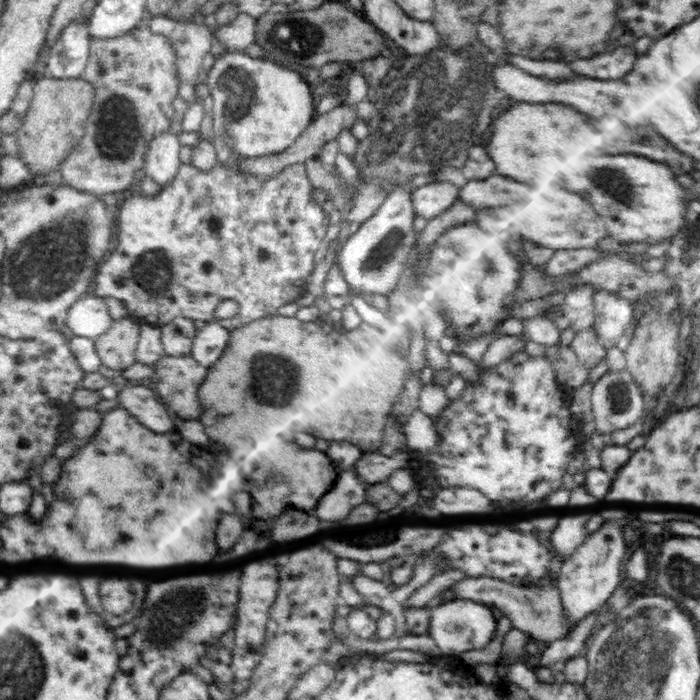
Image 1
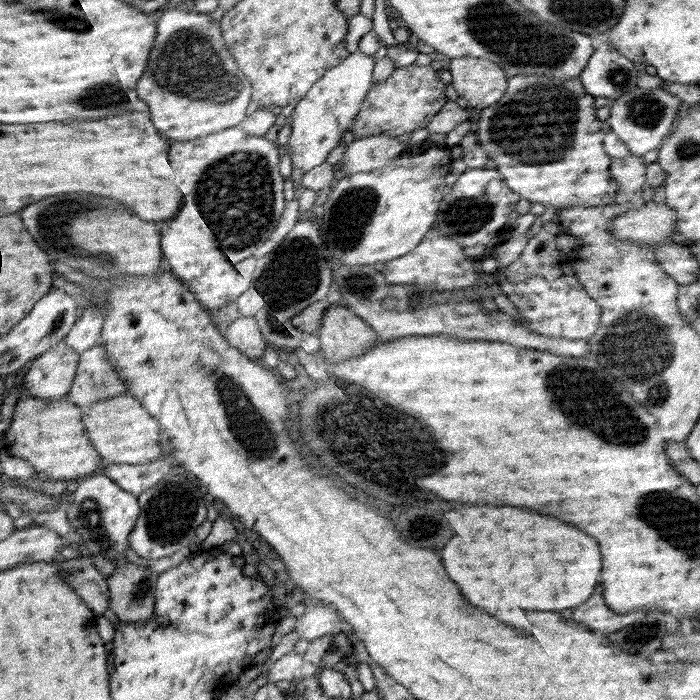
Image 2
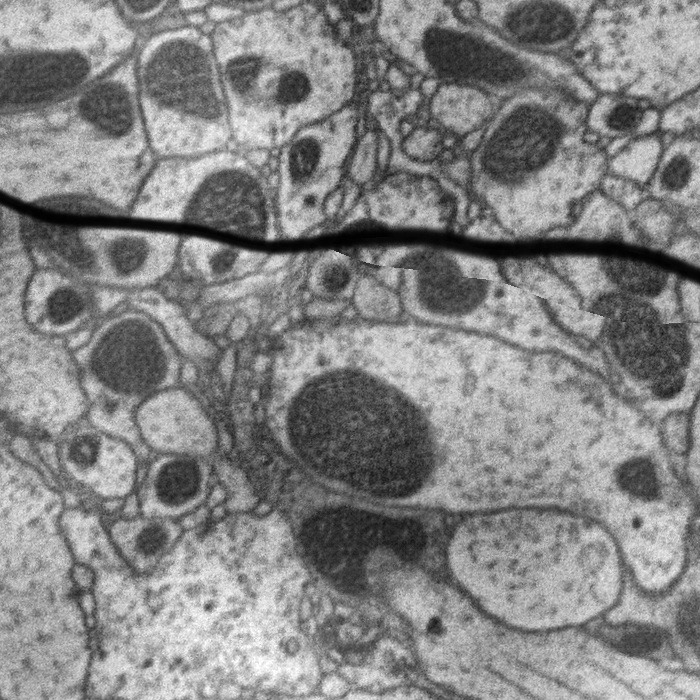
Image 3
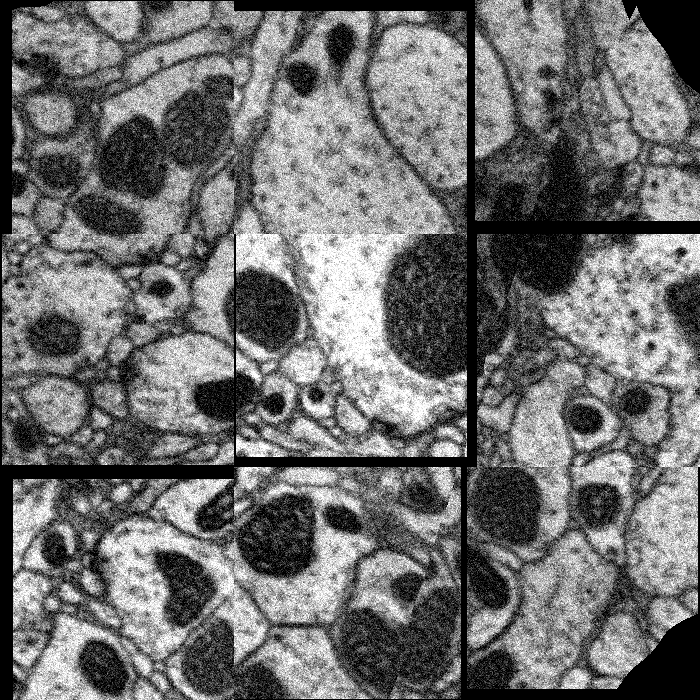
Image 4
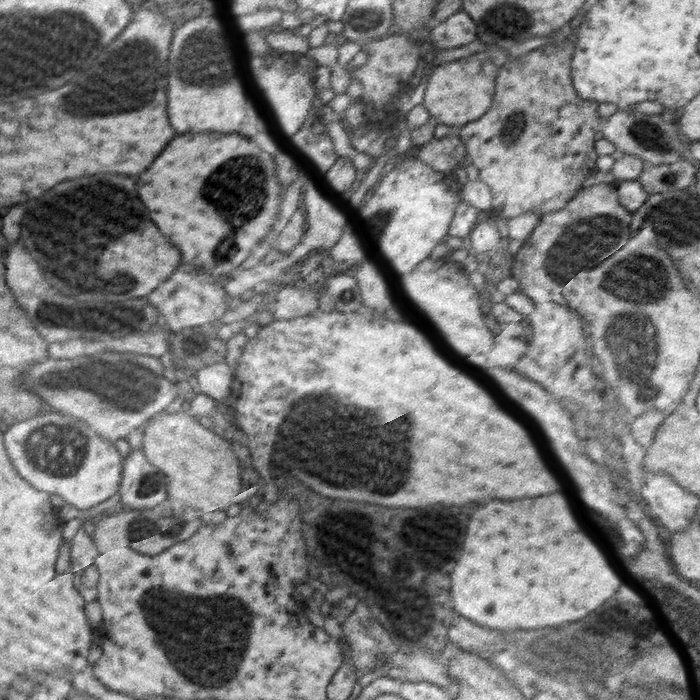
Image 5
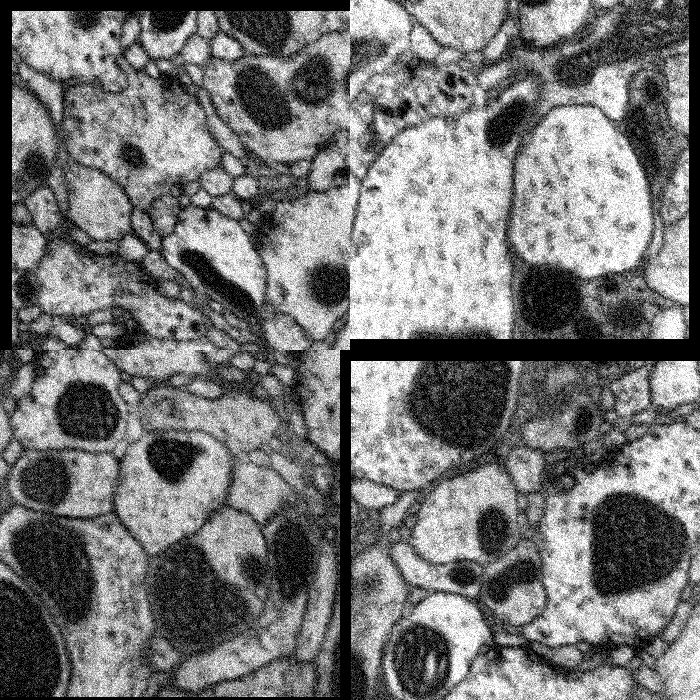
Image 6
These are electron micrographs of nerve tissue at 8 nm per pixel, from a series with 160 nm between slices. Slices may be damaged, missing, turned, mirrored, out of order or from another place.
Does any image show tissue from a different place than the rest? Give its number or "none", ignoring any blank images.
1

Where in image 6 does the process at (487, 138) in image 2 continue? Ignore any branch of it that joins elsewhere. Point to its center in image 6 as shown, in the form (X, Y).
(151, 136)

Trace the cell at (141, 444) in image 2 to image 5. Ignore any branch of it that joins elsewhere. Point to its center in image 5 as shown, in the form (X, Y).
(204, 480)

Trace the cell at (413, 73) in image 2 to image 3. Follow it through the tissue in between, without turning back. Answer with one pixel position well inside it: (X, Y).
(424, 145)

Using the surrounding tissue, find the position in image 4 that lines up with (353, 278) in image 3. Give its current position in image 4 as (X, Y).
(311, 391)

